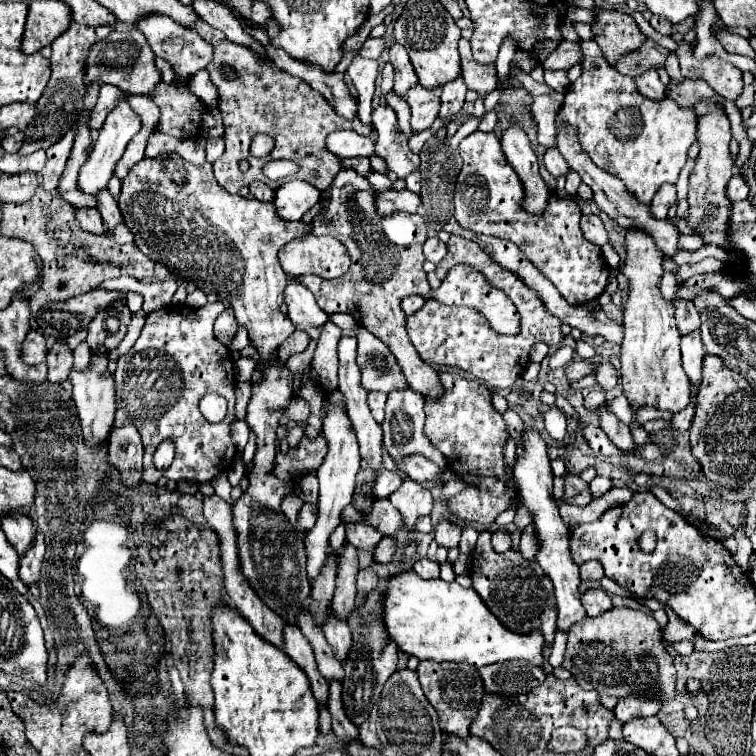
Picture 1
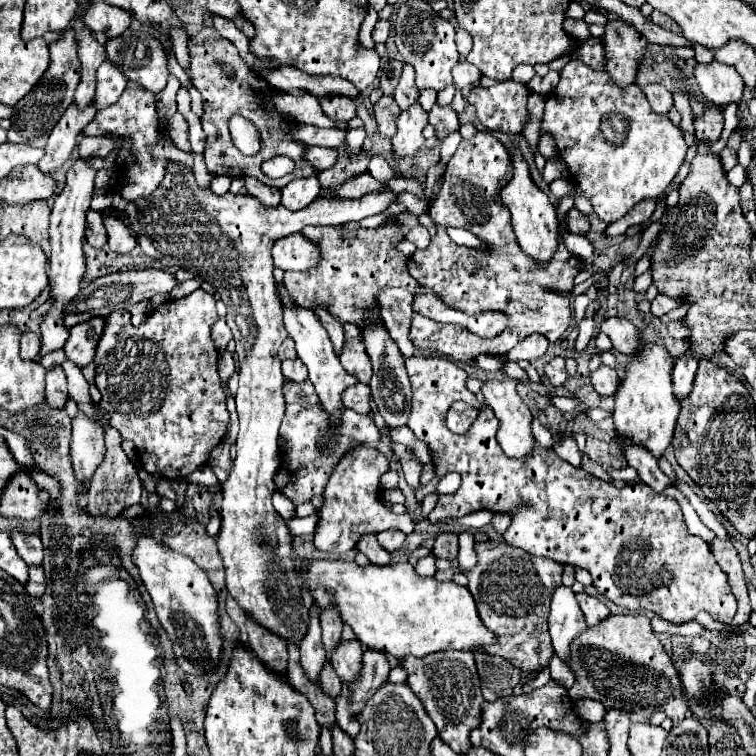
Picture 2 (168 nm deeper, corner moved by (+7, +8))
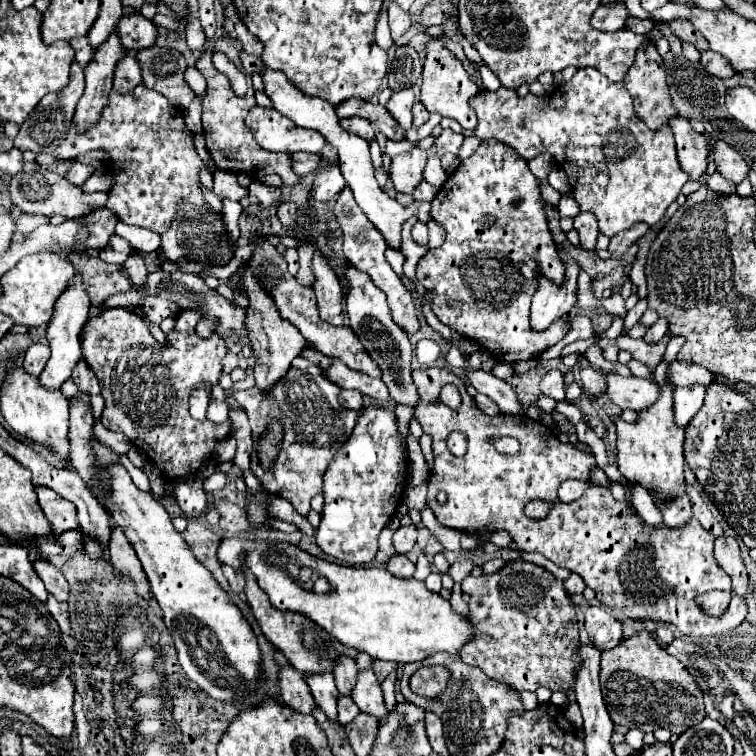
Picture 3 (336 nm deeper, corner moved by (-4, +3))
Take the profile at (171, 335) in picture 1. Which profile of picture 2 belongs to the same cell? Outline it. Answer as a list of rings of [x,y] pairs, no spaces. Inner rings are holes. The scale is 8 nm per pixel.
[[[197,289],[177,301],[165,301],[139,327],[131,325],[131,315],[127,311],[113,311],[113,315],[107,317],[95,355],[95,385],[103,395],[101,405],[111,415],[111,427],[117,427],[123,439],[135,443],[139,461],[147,473],[159,473],[167,479],[189,477],[195,469],[207,465],[211,451],[227,433],[229,411],[225,407],[225,395],[217,375],[219,353],[211,339],[211,325],[215,321],[215,299],[203,289]]]

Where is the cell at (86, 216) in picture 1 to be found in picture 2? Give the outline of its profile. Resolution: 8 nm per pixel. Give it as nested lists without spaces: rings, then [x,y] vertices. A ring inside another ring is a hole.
[[[89,209],[87,211],[87,229],[85,229],[85,239],[93,245],[93,247],[103,247],[107,243],[107,233],[105,227],[101,223],[101,213]]]

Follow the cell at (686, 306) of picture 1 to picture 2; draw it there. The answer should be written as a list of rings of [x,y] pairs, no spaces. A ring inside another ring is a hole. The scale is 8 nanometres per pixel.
[[[683,319],[669,321],[669,323],[667,323],[667,329],[669,329],[669,335],[671,335],[673,339],[687,339],[687,337],[689,337],[689,325],[685,325]]]

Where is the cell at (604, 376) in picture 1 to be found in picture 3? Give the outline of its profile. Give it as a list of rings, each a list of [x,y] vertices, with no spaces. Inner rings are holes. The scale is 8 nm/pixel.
[[[608,372],[608,392],[606,394],[622,410],[630,408],[630,410],[642,412],[658,400],[660,388],[652,380],[646,380],[646,378],[636,378],[636,376],[626,378],[626,376]]]

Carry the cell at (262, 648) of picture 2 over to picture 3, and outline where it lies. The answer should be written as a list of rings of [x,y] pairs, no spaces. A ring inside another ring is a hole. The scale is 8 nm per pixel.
[[[288,662],[280,664],[280,688],[280,698],[286,706],[300,714],[312,714],[316,702],[310,694],[310,688],[304,676],[300,676],[300,672],[296,672],[296,668],[292,668]]]

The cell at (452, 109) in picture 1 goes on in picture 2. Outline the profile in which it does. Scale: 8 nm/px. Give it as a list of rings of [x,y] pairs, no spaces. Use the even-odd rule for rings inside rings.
[[[433,105],[433,109],[429,111],[429,123],[435,127],[435,135],[439,139],[443,139],[449,131],[455,131],[459,127],[457,113],[453,111],[451,105],[447,105],[447,107]]]

